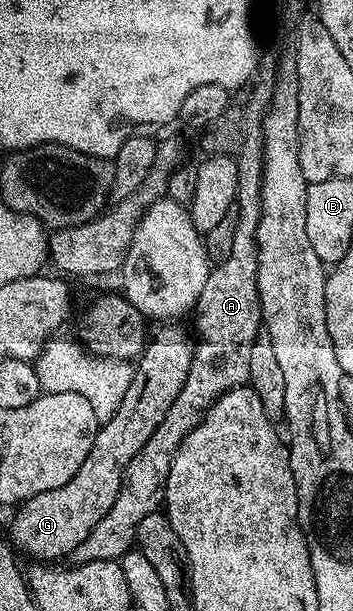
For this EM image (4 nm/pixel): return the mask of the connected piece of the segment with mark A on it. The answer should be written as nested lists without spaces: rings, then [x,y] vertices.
[[[258,118],[246,120],[243,129],[243,146],[237,152],[239,165],[239,194],[237,196],[237,233],[233,236],[233,249],[229,257],[218,260],[209,273],[209,281],[205,281],[205,289],[201,289],[201,297],[197,304],[199,316],[195,319],[194,330],[197,342],[193,353],[193,365],[189,369],[189,377],[185,377],[185,385],[181,385],[181,393],[177,393],[177,401],[169,405],[169,413],[157,429],[153,429],[153,437],[141,445],[141,453],[129,461],[123,474],[123,484],[119,496],[113,501],[113,509],[97,521],[93,533],[85,537],[73,552],[75,563],[89,561],[116,561],[122,559],[125,552],[132,550],[135,543],[137,525],[149,513],[153,513],[163,503],[163,491],[167,487],[167,478],[173,457],[185,439],[203,419],[203,415],[219,396],[225,394],[230,387],[247,383],[249,377],[249,349],[263,327],[263,310],[261,297],[257,289],[257,221],[259,220],[259,193],[263,180],[263,141],[261,123]]]

